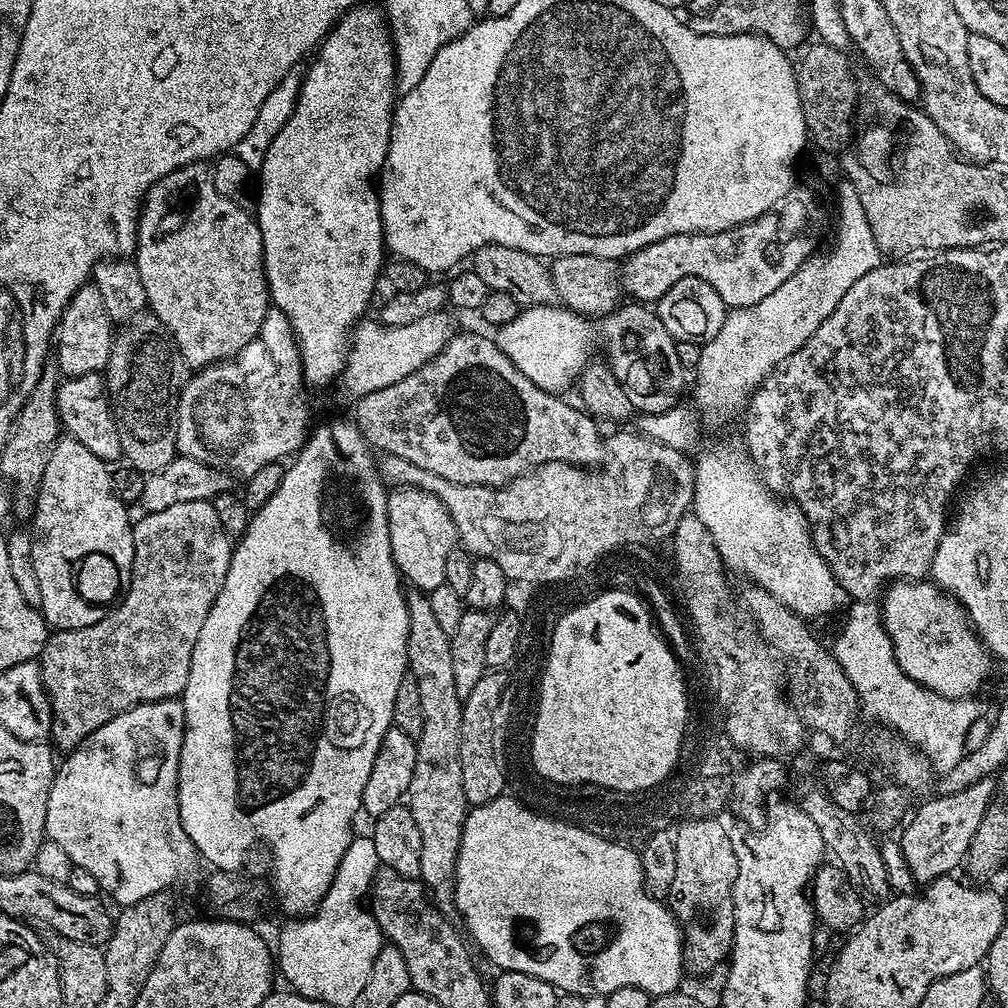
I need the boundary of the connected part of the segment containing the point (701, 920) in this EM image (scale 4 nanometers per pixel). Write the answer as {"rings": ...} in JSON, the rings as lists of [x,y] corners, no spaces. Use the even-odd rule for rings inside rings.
{"rings":[[[685,819],[675,829],[678,866],[674,886],[666,897],[670,911],[680,925],[684,941],[684,966],[689,973],[708,972],[715,964],[729,959],[734,938],[734,902],[732,887],[738,874],[733,833],[728,833],[719,819]]]}

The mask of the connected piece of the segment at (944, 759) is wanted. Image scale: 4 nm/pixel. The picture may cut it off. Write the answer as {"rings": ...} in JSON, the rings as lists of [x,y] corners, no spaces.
{"rings":[[[882,626],[864,628],[861,632],[846,629],[836,640],[834,655],[846,678],[850,678],[850,686],[854,686],[865,717],[873,716],[874,719],[889,724],[896,731],[893,733],[919,750],[937,773],[949,772],[954,766],[958,766],[958,762],[962,762],[969,747],[968,735],[984,712],[979,699],[946,698],[914,682],[914,678],[910,678],[902,670],[902,666],[898,666],[892,640]]]}

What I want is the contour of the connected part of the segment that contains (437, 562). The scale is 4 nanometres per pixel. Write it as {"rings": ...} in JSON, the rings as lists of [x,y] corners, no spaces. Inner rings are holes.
{"rings":[[[394,488],[388,494],[390,546],[401,577],[425,594],[445,584],[446,558],[458,547],[454,518],[434,494],[421,488]]]}

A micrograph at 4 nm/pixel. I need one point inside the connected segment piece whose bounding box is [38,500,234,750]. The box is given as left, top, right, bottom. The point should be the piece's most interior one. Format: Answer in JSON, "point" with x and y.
{"point":[139,652]}

